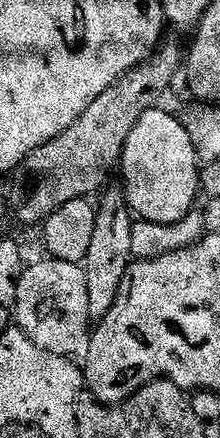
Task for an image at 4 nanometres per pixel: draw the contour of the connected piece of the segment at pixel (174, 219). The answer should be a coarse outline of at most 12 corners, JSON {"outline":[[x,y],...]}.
{"outline":[[151,108],[123,147],[139,220],[177,223],[201,196],[178,115]]}

